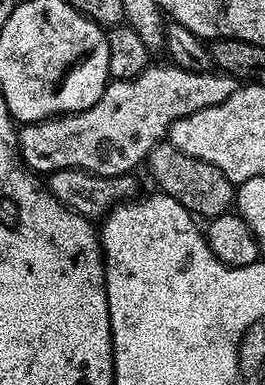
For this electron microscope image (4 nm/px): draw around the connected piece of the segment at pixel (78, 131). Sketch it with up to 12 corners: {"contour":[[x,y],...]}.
{"contour":[[150,65],[90,109],[23,124],[37,173],[126,175],[174,121],[222,105],[221,70]]}

